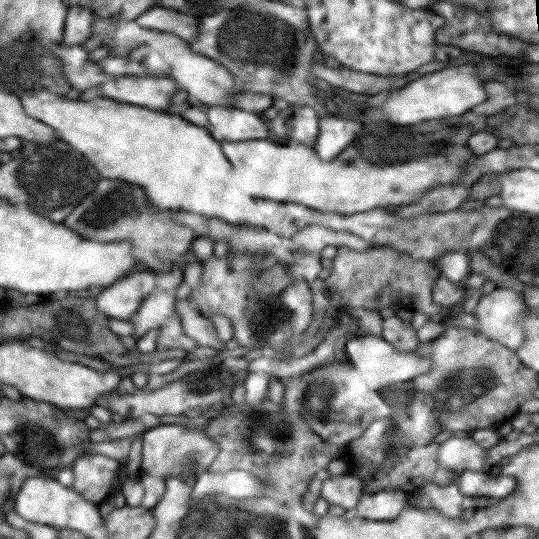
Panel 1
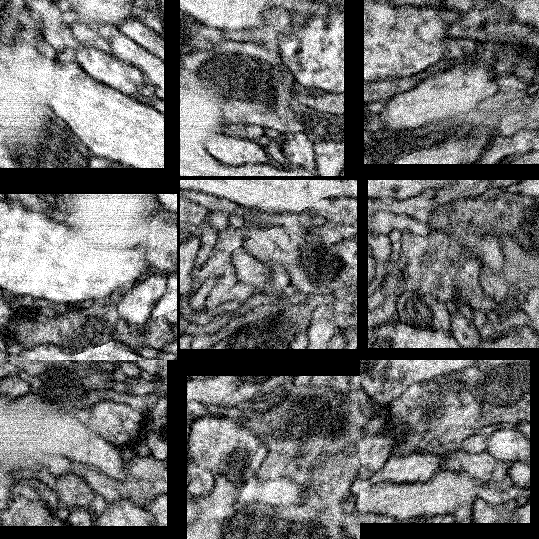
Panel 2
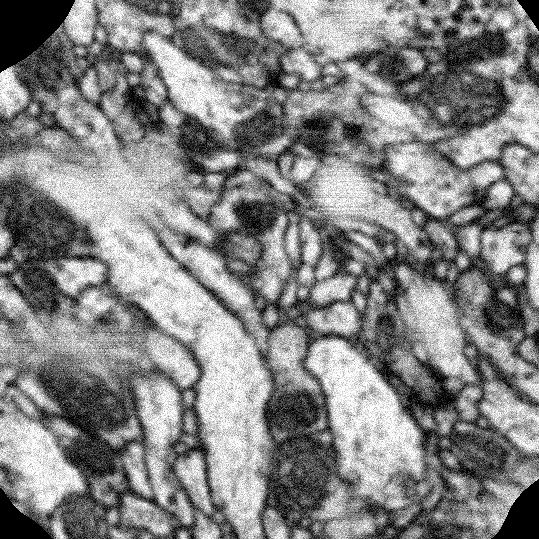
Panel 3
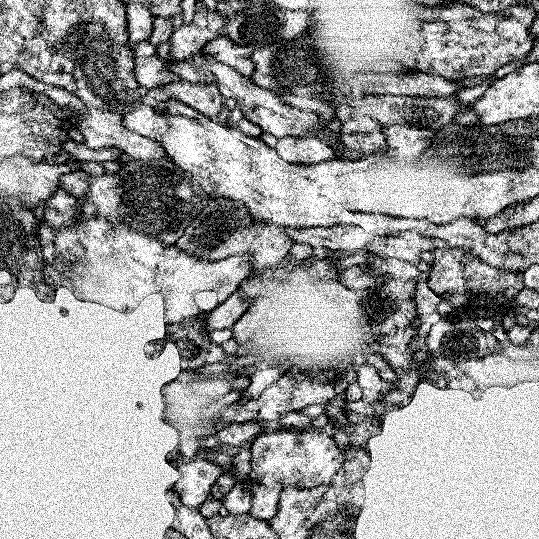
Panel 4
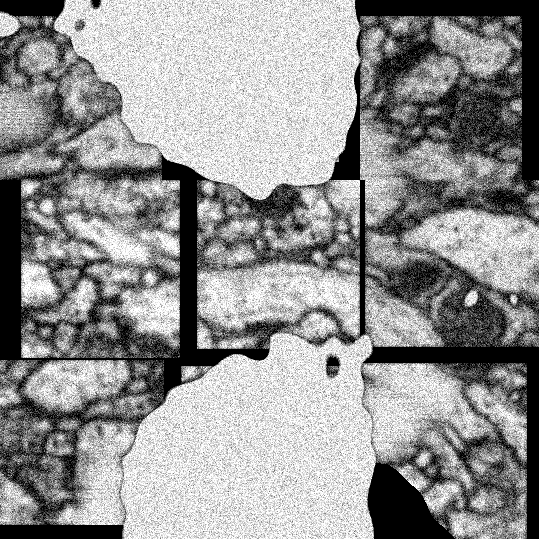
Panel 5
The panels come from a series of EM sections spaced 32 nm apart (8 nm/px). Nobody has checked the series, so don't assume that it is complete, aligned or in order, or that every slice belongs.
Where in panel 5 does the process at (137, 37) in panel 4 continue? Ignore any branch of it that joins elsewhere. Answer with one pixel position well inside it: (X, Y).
(441, 493)

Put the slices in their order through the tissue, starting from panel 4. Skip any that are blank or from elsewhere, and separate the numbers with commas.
4, 3, 1, 2, 5

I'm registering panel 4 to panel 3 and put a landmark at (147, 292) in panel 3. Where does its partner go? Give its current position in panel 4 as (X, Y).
(366, 176)

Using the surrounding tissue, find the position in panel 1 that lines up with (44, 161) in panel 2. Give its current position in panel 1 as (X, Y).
(51, 188)

